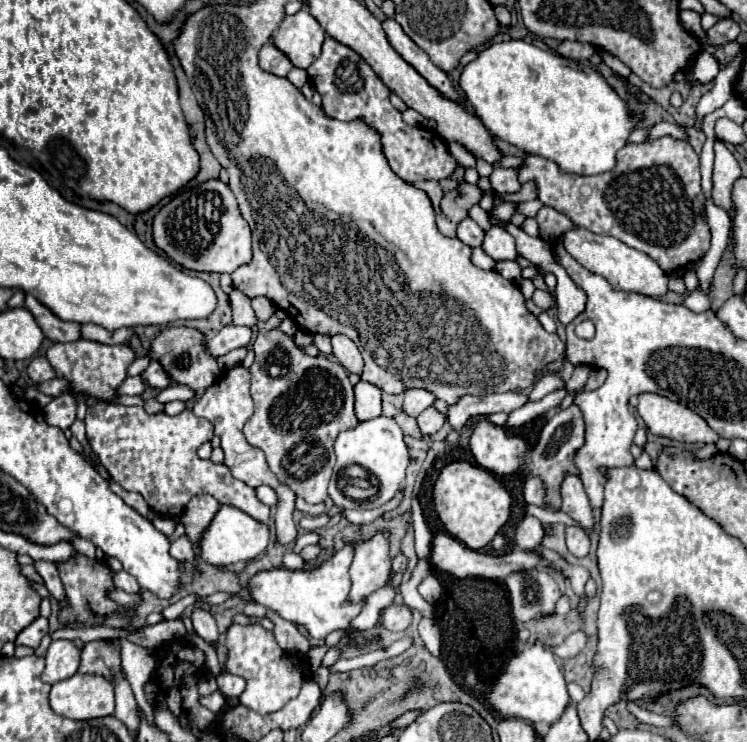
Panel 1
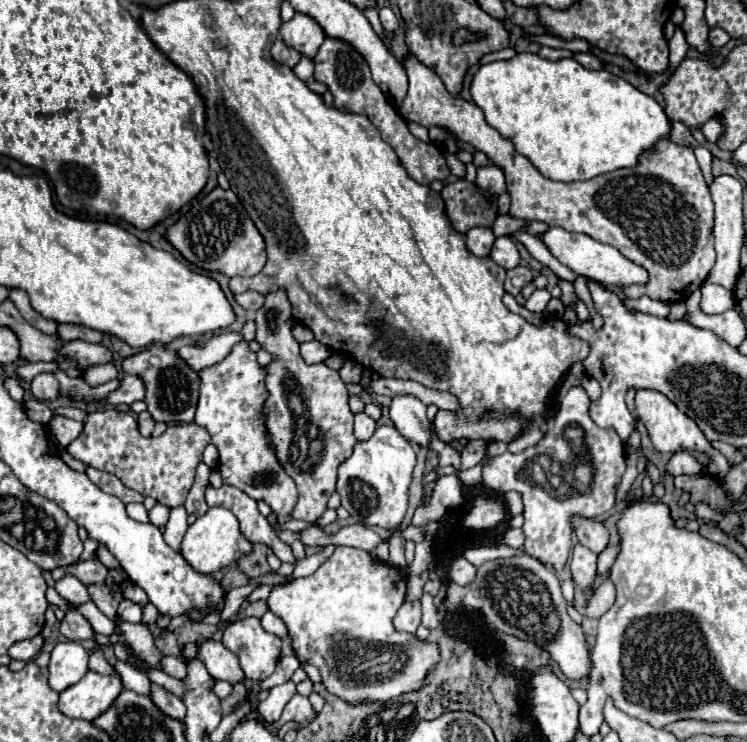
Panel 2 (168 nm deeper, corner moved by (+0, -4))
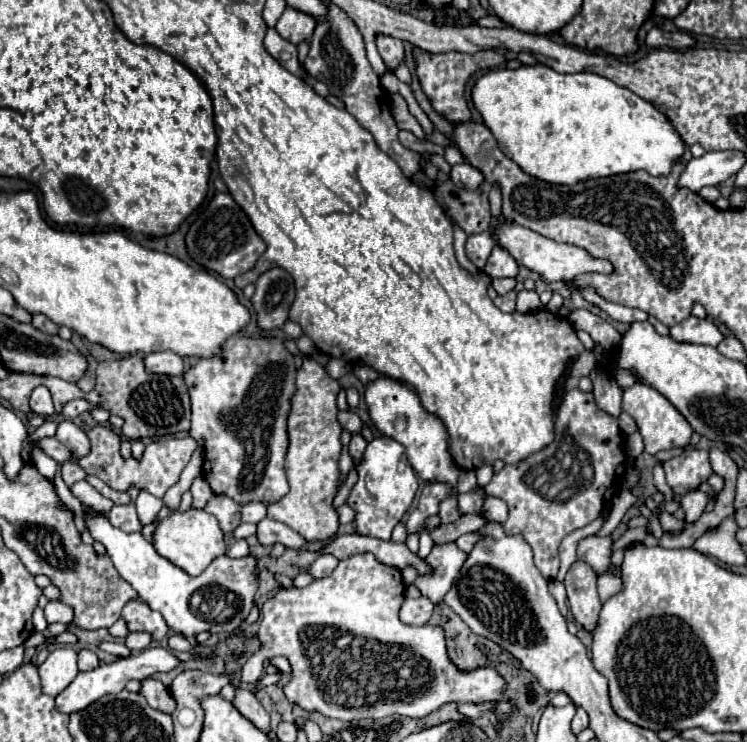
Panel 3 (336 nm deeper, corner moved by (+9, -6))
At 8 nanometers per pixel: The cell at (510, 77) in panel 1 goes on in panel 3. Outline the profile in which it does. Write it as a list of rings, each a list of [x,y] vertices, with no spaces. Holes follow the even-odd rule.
[[[545,64],[519,66],[517,70],[495,68],[479,76],[471,88],[471,98],[485,126],[493,132],[501,152],[517,162],[523,172],[551,184],[575,184],[589,178],[645,170],[653,176],[669,174],[671,164],[681,158],[685,142],[651,102],[639,98],[609,78],[591,72],[561,74]]]

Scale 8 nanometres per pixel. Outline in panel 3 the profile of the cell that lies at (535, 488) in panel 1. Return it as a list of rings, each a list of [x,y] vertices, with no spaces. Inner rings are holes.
[[[487,496],[485,502],[483,502],[483,508],[481,508],[481,514],[483,514],[487,520],[493,520],[493,522],[503,524],[503,522],[507,520],[507,504],[505,504],[501,498]]]

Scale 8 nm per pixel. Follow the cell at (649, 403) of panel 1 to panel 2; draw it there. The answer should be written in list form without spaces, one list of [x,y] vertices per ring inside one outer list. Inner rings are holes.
[[[638,390],[636,392],[636,416],[644,422],[644,426],[648,428],[650,440],[654,444],[654,448],[658,452],[678,452],[682,450],[702,450],[710,456],[710,464],[708,464],[708,474],[716,476],[716,478],[724,478],[726,472],[730,470],[728,460],[710,446],[710,442],[706,440],[706,436],[700,432],[700,428],[696,426],[696,422],[692,418],[688,418],[684,412],[680,412],[664,394],[656,392],[656,390]]]

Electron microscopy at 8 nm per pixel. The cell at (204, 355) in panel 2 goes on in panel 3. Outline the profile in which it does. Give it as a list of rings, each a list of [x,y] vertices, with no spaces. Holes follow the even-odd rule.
[[[171,350],[147,354],[145,366],[147,366],[147,372],[153,372],[153,374],[167,374],[167,376],[183,374],[183,358]]]

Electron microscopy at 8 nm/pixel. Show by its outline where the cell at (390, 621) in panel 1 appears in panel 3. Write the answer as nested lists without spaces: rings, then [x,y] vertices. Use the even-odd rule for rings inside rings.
[[[405,596],[401,610],[399,610],[399,618],[403,624],[407,626],[423,626],[429,622],[431,612],[433,612],[433,602],[429,598],[409,598]]]

